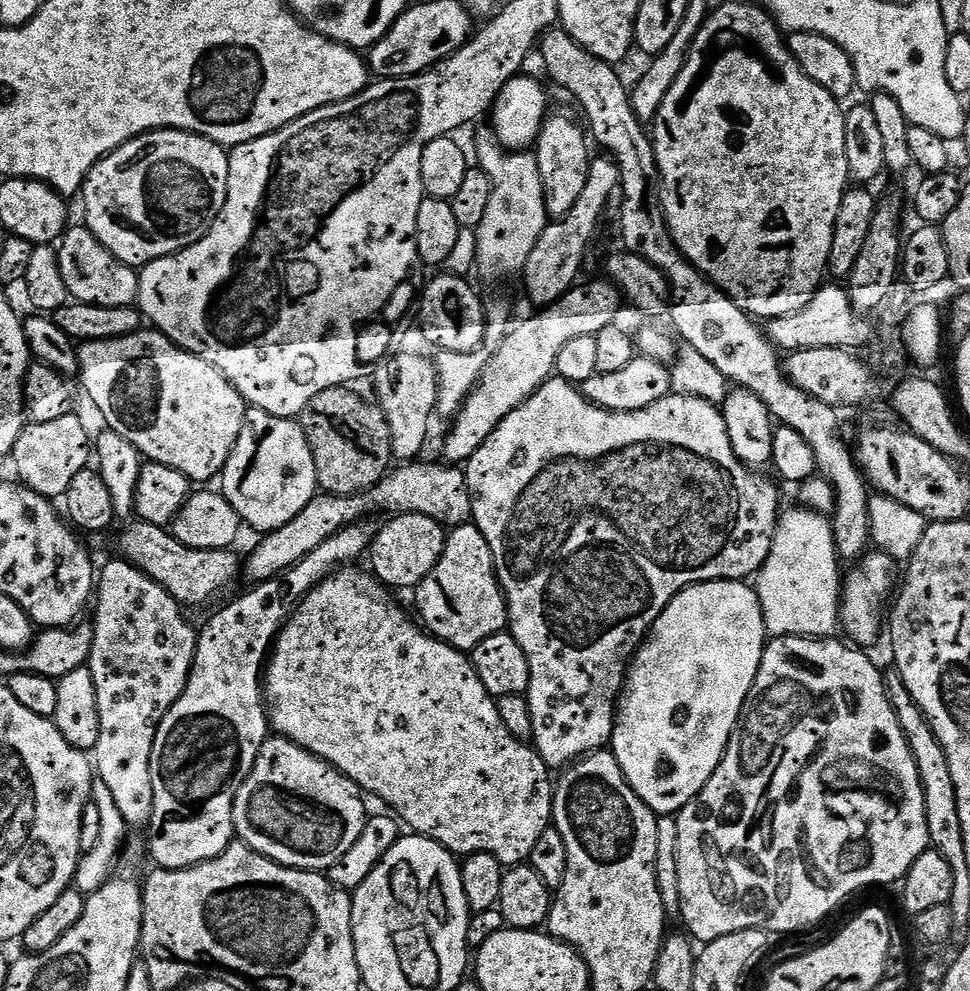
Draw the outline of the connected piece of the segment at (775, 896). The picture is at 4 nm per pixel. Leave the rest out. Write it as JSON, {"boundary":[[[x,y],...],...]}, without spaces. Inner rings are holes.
{"boundary":[[[777,636],[767,641],[754,686],[740,712],[740,720],[728,739],[728,749],[699,794],[675,817],[678,826],[678,890],[680,916],[693,941],[716,940],[738,930],[760,928],[769,934],[800,932],[824,920],[847,896],[872,888],[875,884],[903,881],[915,860],[930,848],[924,787],[918,774],[916,759],[898,726],[892,704],[888,700],[885,677],[867,660],[859,647],[839,644],[836,638],[810,636]]]}

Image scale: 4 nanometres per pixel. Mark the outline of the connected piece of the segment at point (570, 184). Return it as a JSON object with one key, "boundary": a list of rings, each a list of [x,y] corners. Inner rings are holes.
{"boundary":[[[551,116],[543,121],[534,145],[534,155],[538,162],[538,170],[542,174],[548,215],[552,220],[560,220],[570,214],[570,210],[574,210],[574,204],[578,202],[582,189],[586,186],[590,163],[590,155],[588,156],[590,140],[585,129],[581,125],[580,129],[570,117]]]}

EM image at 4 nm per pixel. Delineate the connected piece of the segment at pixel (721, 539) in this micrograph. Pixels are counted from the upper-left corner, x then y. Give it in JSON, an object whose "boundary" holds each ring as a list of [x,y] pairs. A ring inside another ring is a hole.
{"boundary":[[[553,378],[547,380],[533,396],[526,398],[526,402],[510,410],[502,422],[498,422],[490,438],[482,441],[476,453],[466,461],[466,473],[472,499],[471,523],[476,525],[490,546],[496,567],[496,580],[508,604],[508,628],[529,662],[530,680],[526,695],[530,706],[530,722],[534,722],[531,743],[549,770],[567,769],[588,753],[601,751],[611,741],[612,727],[616,724],[616,705],[629,663],[652,629],[654,621],[683,588],[711,580],[743,581],[753,575],[749,568],[736,568],[736,560],[732,560],[732,568],[728,568],[728,564],[724,564],[724,568],[676,568],[676,544],[756,544],[762,547],[764,544],[772,544],[772,536],[776,532],[776,528],[768,528],[768,520],[740,520],[740,516],[748,516],[748,512],[764,512],[764,504],[772,504],[772,500],[764,500],[764,496],[772,496],[772,492],[760,484],[760,474],[741,464],[734,454],[730,446],[730,434],[726,434],[723,411],[710,401],[698,397],[670,394],[642,410],[611,412],[592,403],[569,380]],[[686,428],[694,428],[698,434],[690,434]],[[692,446],[704,446],[704,454],[718,458],[710,460],[712,466],[696,456],[690,458]],[[714,460],[718,460],[724,470],[716,472]]]}

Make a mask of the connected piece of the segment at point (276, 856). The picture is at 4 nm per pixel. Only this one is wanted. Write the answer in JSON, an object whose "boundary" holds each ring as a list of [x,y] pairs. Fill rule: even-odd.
{"boundary":[[[273,735],[261,746],[258,758],[254,762],[254,770],[238,790],[232,811],[232,826],[235,835],[258,854],[269,856],[274,862],[284,864],[287,868],[302,868],[306,872],[324,874],[331,870],[338,858],[342,858],[342,854],[346,854],[350,846],[354,846],[354,842],[358,842],[358,834],[362,834],[366,816],[366,812],[363,812],[363,799],[365,800],[365,797],[361,789],[356,787],[356,783],[343,776],[334,766],[330,766],[323,755],[308,752],[284,736]],[[291,804],[297,808],[296,816],[300,820],[307,818],[308,807],[320,808],[316,816],[324,820],[324,824],[317,826],[316,841],[313,844],[300,836],[292,836],[292,824],[287,820],[287,816],[292,812]],[[331,808],[344,817],[335,820]]]}

